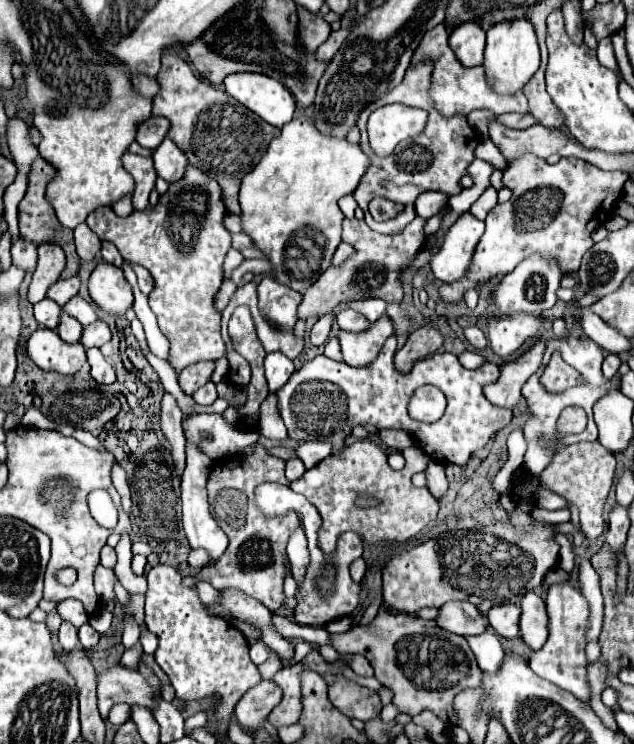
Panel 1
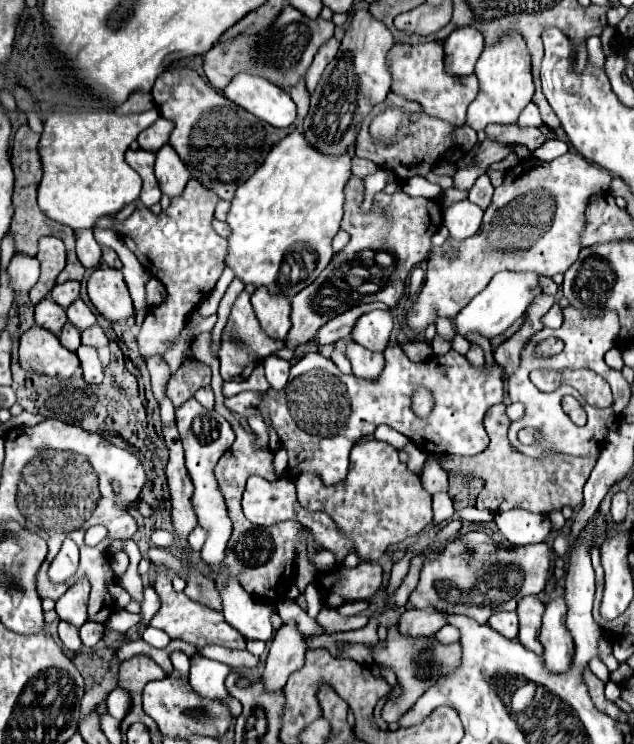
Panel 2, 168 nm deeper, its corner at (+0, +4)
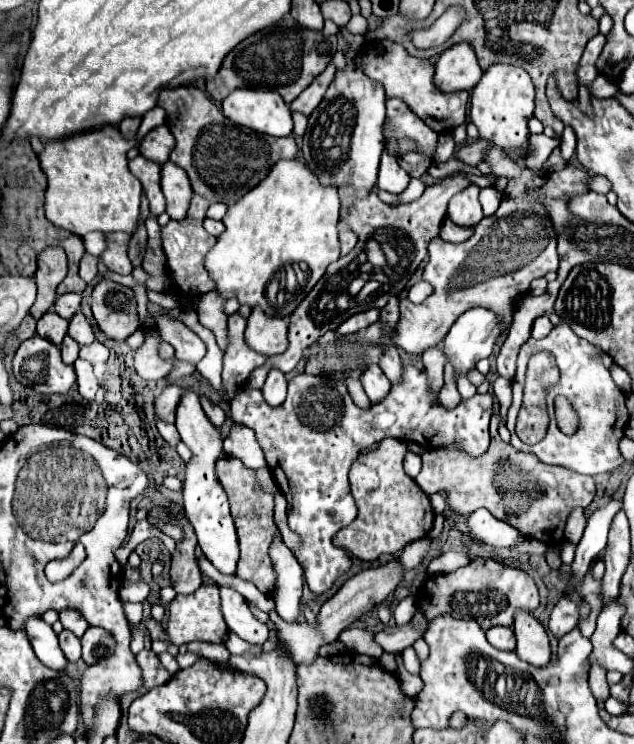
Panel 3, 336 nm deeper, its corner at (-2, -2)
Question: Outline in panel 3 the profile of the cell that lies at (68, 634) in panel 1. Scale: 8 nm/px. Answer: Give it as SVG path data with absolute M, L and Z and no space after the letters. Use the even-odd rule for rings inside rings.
M62 630L58 634L60 638L60 648L64 652L64 656L70 660L70 662L76 662L80 660L80 638L74 636L70 630Z

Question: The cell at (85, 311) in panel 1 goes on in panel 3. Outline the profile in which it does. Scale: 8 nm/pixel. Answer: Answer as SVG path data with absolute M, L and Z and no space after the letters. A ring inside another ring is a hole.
M82 312L74 314L74 318L70 320L68 334L70 334L70 336L72 336L80 346L94 342L94 330L92 330L90 322L84 318L84 314L82 314Z

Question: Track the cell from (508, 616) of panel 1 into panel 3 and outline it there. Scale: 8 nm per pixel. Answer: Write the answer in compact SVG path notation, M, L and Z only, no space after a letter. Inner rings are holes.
M492 626L486 630L488 642L498 648L498 650L514 650L516 648L516 638L512 626Z

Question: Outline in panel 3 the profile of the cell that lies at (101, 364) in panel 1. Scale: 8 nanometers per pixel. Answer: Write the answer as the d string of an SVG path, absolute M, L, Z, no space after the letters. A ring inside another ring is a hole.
M78 358L78 360L74 362L74 368L76 368L76 374L78 374L78 392L80 392L84 398L92 400L92 398L96 396L98 388L100 388L100 384L98 384L94 372L92 372L92 364L88 364L86 360Z

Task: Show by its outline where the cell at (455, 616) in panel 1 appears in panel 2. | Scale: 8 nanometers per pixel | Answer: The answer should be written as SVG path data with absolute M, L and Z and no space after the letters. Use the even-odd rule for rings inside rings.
M434 608L428 610L406 610L398 620L400 634L406 636L432 636L446 624L446 614L436 612Z

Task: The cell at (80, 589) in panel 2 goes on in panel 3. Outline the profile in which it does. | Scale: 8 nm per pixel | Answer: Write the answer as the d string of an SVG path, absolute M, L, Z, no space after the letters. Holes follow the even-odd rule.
M66 608L60 612L60 622L64 624L66 630L74 632L78 638L86 632L88 624L86 624L86 618L78 612L78 610L72 610L72 608Z

